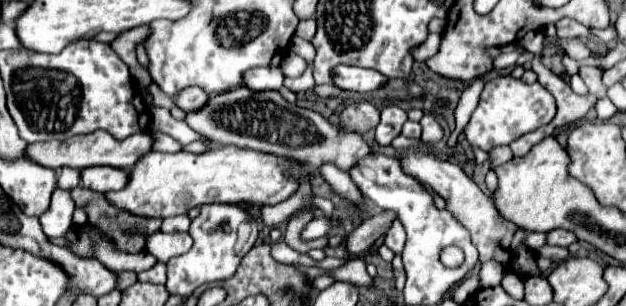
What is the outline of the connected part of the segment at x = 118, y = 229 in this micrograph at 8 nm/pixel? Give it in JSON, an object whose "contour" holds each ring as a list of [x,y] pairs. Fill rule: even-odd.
{"contour":[[[82,186],[72,190],[72,200],[86,208],[88,222],[98,226],[106,236],[110,236],[122,252],[142,252],[146,248],[146,236],[160,230],[162,224],[160,218],[146,220],[126,210],[118,210],[106,202],[104,194],[92,192]]]}

